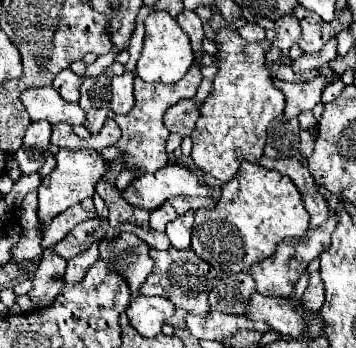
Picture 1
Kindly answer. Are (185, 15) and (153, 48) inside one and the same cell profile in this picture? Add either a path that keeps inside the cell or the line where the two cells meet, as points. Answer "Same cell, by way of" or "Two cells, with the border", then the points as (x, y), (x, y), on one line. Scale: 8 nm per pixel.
Two cells, with the border (175, 18), (178, 21), (178, 24), (184, 29), (184, 32), (187, 32), (188, 36), (190, 36), (195, 61)

